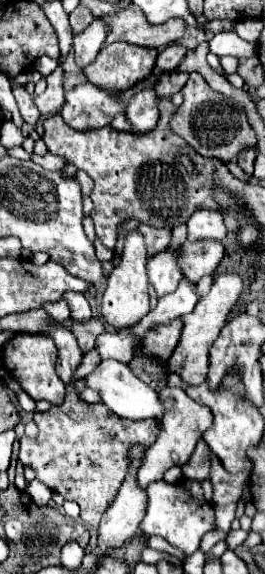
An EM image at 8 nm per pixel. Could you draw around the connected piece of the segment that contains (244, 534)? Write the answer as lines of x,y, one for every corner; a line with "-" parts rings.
244,529
230,531
228,537
226,537
226,541
228,541
228,549
236,549
236,547
242,545
246,539
248,539
248,531
244,531

